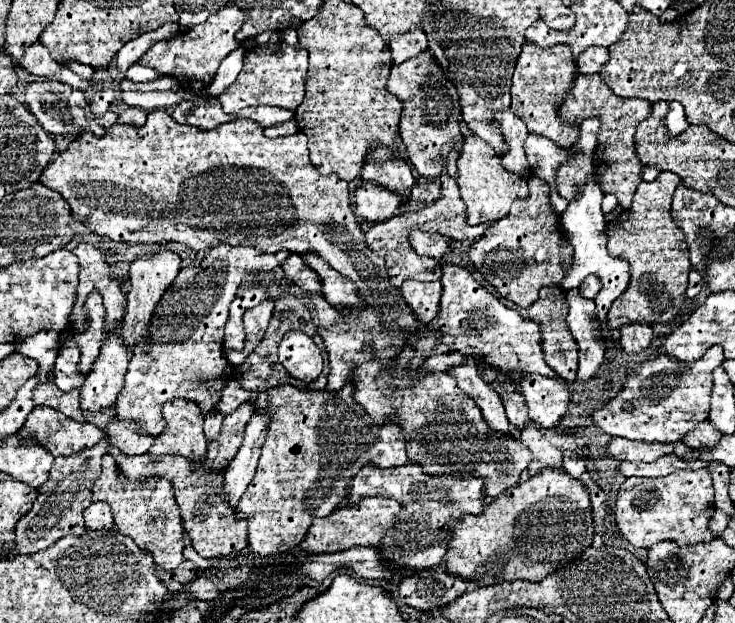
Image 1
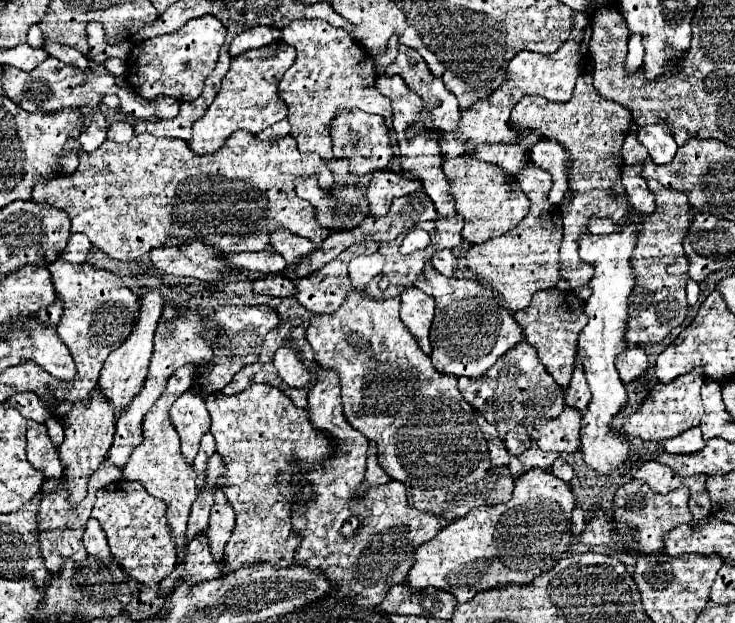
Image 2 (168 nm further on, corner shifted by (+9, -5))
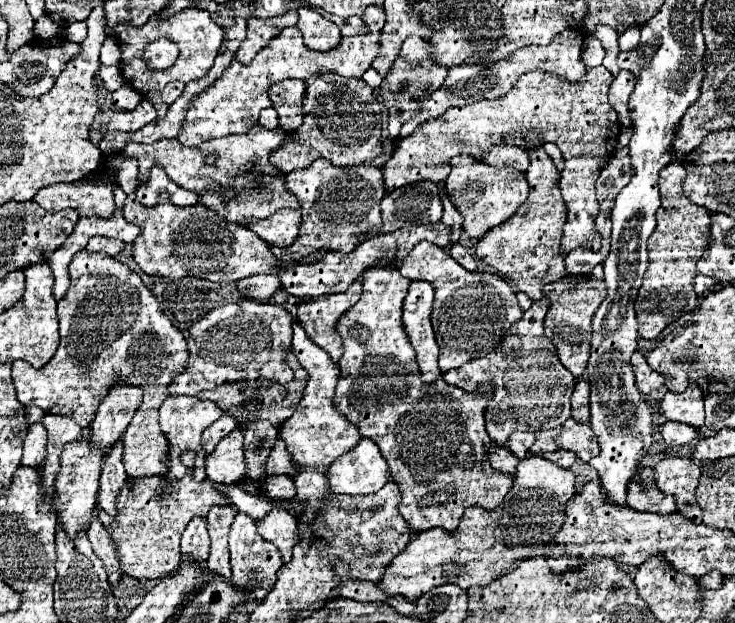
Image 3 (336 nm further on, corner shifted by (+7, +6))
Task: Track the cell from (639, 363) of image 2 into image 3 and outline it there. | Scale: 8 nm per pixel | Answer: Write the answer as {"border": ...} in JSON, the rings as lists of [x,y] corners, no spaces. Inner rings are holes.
{"border":[[[634,352],[632,360],[630,360],[632,368],[634,368],[634,374],[636,374],[636,384],[638,384],[638,390],[642,394],[650,394],[654,390],[660,390],[660,386],[664,384],[662,376],[654,370],[650,370],[648,362],[646,362],[646,356],[642,352]]]}

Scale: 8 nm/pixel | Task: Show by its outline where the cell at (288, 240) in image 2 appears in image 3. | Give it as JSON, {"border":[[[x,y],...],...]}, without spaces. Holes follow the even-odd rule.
{"border":[[[278,210],[268,220],[246,220],[246,228],[256,232],[266,244],[270,244],[270,238],[280,240],[280,246],[286,246],[290,242],[284,242],[288,238],[296,238],[300,232],[300,212],[294,210]]]}

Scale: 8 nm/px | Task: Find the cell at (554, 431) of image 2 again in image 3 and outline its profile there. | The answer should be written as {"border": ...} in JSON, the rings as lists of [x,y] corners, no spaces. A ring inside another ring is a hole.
{"border":[[[572,422],[572,426],[564,424],[560,434],[556,436],[556,444],[562,450],[574,452],[582,462],[588,462],[590,458],[598,456],[598,452],[600,452],[598,440],[596,440],[592,428],[588,424],[578,424],[578,422]]]}

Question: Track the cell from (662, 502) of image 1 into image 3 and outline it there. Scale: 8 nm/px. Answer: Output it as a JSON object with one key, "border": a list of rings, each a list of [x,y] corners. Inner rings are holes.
{"border":[[[642,468],[638,478],[628,488],[628,506],[638,512],[656,512],[672,514],[676,512],[674,496],[664,496],[654,484],[654,470]]]}

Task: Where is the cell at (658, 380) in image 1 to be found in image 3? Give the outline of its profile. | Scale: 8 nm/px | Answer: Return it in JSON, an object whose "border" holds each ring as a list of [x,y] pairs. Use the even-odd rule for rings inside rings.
{"border":[[[690,384],[682,394],[668,392],[660,402],[660,412],[666,420],[682,422],[700,430],[704,424],[704,394],[696,384]]]}

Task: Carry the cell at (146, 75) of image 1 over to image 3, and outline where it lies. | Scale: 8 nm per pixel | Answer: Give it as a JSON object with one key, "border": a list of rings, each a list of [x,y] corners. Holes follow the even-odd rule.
{"border":[[[105,40],[101,50],[99,60],[106,66],[118,66],[121,60],[121,50],[116,40]]]}

